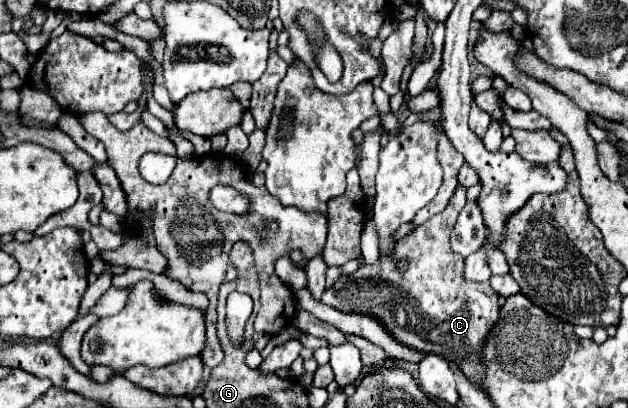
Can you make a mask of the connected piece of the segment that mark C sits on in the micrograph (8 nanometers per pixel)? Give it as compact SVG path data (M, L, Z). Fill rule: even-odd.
M458 185L448 207L440 215L434 215L428 223L420 225L418 229L414 229L396 243L392 259L380 257L374 265L366 263L352 275L340 277L334 283L334 287L328 289L328 305L344 313L360 313L378 319L398 343L404 343L406 347L412 347L414 351L420 353L442 355L444 359L452 361L474 387L480 387L484 375L484 365L480 359L484 343L488 339L488 331L498 321L498 293L490 287L490 283L464 281L464 259L450 249L450 233L464 205L466 189ZM400 261L406 261L404 271L398 267Z

